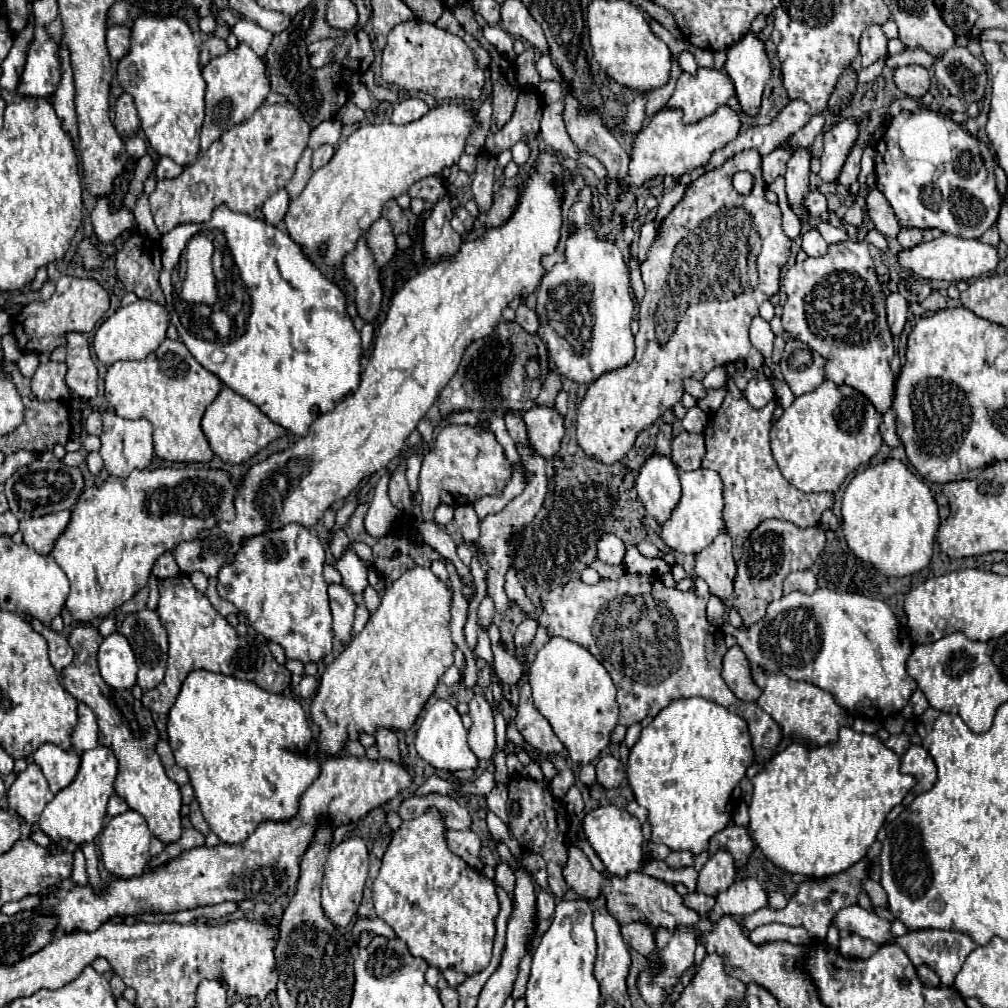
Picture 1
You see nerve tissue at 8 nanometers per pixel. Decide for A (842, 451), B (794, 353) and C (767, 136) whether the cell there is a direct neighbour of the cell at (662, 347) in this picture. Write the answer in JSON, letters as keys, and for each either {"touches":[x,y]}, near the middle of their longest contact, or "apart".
{"A":"apart","B":"apart","C":{"touches":[737,153]}}

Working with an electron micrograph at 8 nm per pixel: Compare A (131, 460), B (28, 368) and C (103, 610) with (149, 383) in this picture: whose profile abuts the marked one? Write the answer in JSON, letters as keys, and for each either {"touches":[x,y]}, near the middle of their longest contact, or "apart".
{"A":{"touches":[136,419]},"B":"apart","C":{"touches":[181,463]}}

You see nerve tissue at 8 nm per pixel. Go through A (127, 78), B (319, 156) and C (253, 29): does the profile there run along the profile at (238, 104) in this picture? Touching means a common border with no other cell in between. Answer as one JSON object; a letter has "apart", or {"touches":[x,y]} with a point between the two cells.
{"A":{"touches":[204,109]},"B":"apart","C":{"touches":[253,50]}}

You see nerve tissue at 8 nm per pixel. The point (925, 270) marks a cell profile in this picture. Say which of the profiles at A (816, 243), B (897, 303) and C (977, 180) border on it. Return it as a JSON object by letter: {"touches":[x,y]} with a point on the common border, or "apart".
{"A":"apart","B":"apart","C":{"touches":[960,237]}}

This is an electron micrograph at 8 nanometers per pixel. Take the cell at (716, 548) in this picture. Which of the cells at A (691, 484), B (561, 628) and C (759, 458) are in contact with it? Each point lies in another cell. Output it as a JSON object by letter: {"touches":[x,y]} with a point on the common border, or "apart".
{"A":{"touches":[711,542]},"B":{"touches":[705,583]},"C":{"touches":[732,545]}}

